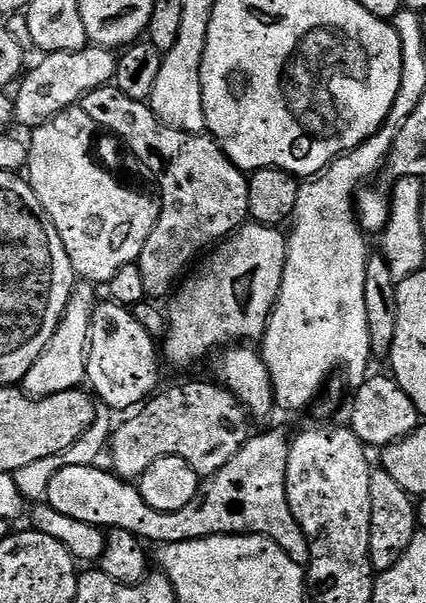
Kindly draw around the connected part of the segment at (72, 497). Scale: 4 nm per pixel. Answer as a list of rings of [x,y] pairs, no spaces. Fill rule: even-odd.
[[[268,431],[265,435],[253,434],[238,454],[230,460],[219,473],[211,476],[203,484],[199,495],[186,505],[186,509],[177,511],[159,511],[150,509],[142,497],[139,486],[127,479],[121,479],[111,470],[103,471],[100,465],[70,465],[51,472],[48,479],[48,495],[46,502],[58,513],[66,517],[74,517],[74,521],[86,521],[86,525],[94,525],[101,529],[126,529],[126,533],[134,533],[141,541],[149,544],[163,545],[205,539],[211,535],[265,535],[282,548],[299,567],[307,568],[312,562],[312,544],[304,536],[286,497],[286,469],[288,468],[289,436],[280,431]]]

